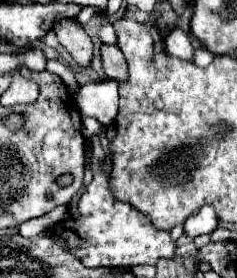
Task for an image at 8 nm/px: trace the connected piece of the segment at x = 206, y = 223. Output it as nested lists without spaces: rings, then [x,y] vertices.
[[[204,205],[200,211],[196,211],[188,221],[184,223],[184,231],[190,237],[198,237],[204,233],[212,233],[218,227],[218,217],[210,205]]]

